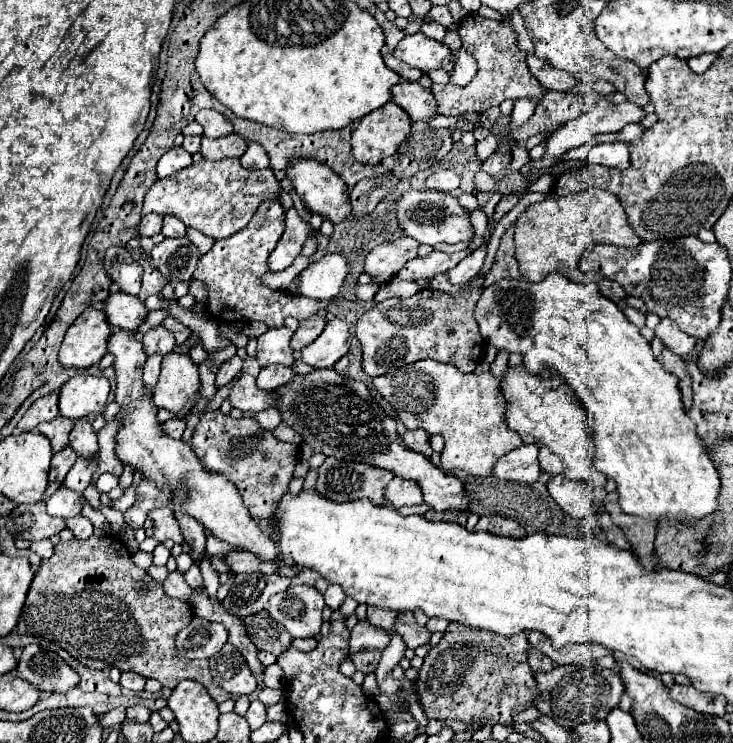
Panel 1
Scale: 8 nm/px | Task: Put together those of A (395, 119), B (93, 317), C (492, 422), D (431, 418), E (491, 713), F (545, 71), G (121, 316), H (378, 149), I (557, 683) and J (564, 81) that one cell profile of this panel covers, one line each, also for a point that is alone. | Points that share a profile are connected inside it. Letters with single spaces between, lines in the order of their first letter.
A H
B
C D
E
F J
G
I

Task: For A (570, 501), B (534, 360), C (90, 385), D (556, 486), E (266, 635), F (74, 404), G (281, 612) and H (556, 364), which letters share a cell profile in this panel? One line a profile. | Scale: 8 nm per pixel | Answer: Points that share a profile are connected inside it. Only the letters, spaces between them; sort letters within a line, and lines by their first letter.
A D
B H
C F
E
G

